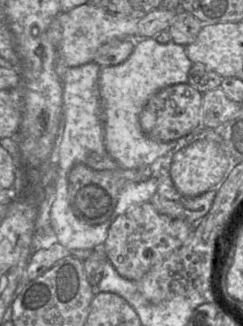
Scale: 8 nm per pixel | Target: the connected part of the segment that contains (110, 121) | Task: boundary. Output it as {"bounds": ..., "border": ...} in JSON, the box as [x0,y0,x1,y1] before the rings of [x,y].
{"bounds":[99,38,221,169],"border":[[[155,38],[135,39],[136,44],[132,54],[121,64],[102,67],[99,73],[99,89],[104,126],[104,145],[108,154],[117,162],[122,169],[137,169],[140,166],[151,165],[157,158],[165,155],[172,149],[180,151],[196,139],[221,140],[219,129],[201,128],[177,140],[169,142],[157,142],[148,138],[142,131],[139,117],[149,101],[158,91],[175,84],[187,83],[188,74],[192,62],[186,53],[186,46],[169,42],[161,44]]]}

